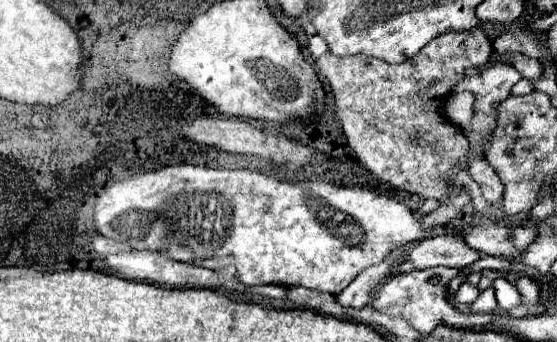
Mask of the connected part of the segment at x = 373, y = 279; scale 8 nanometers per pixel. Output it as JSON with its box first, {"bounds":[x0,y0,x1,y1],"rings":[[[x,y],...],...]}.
{"bounds":[336,251,398,309],"rings":[[[392,251],[382,263],[368,267],[366,271],[362,271],[338,297],[336,301],[342,307],[350,307],[350,309],[362,309],[370,303],[370,295],[374,291],[374,287],[378,287],[378,283],[382,283],[382,279],[390,277],[392,271],[386,271],[386,263],[390,263],[390,259],[398,259],[398,251]]]}

